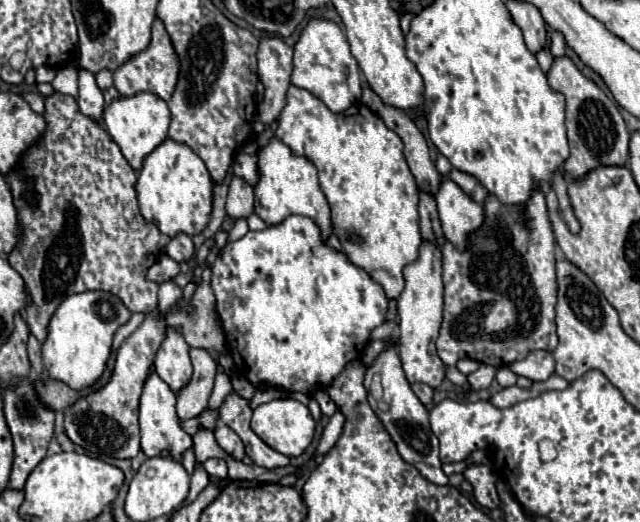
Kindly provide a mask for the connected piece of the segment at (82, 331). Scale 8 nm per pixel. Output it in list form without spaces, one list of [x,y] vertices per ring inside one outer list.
[[[89,290],[67,296],[51,316],[47,326],[47,340],[41,346],[47,374],[55,380],[67,382],[75,390],[91,386],[107,368],[115,330],[129,318],[131,312],[119,298],[115,298],[115,294]]]

